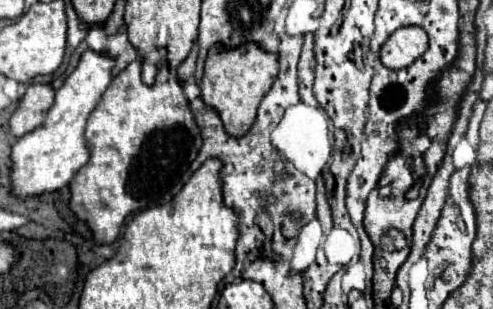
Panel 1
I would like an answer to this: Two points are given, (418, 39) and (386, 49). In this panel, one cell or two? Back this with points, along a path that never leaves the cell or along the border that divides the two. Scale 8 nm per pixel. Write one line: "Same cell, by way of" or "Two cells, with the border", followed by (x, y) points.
Same cell, by way of (392, 41)

